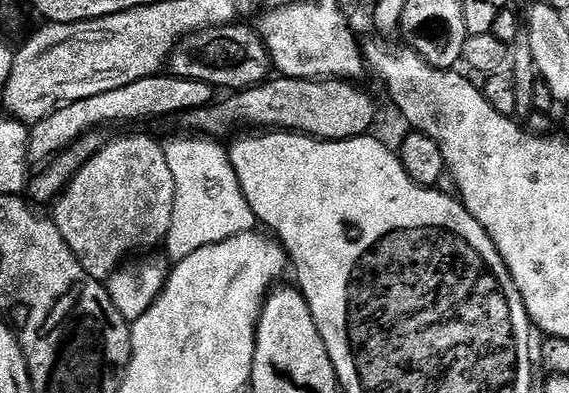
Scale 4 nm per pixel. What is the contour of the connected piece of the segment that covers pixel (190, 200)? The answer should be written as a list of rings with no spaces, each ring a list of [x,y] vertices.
[[[185,135],[174,141],[164,142],[167,155],[167,167],[171,167],[171,179],[175,179],[175,211],[171,215],[169,234],[163,242],[163,249],[169,252],[168,260],[176,263],[187,259],[199,247],[207,247],[211,243],[221,243],[223,239],[231,239],[240,233],[251,233],[258,228],[257,216],[251,211],[251,203],[243,195],[239,187],[239,179],[229,162],[229,151],[220,140],[210,139],[205,135]]]

